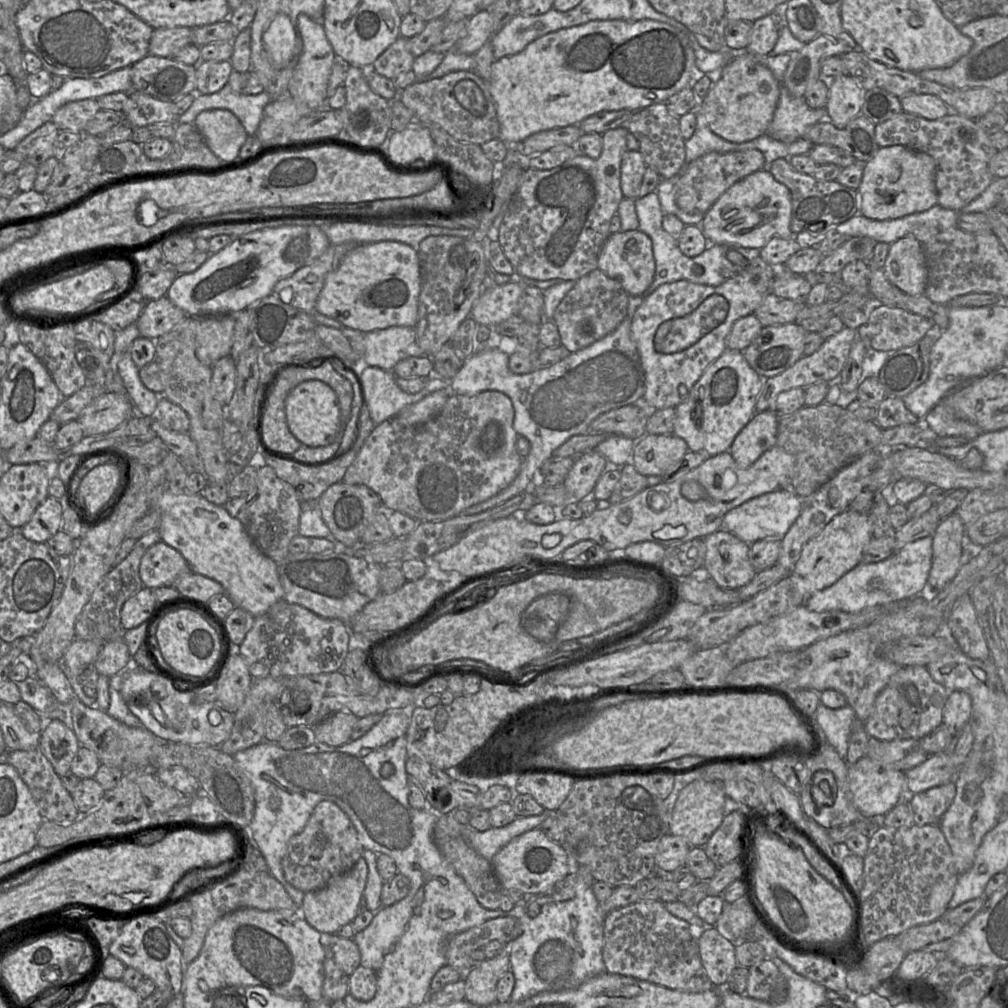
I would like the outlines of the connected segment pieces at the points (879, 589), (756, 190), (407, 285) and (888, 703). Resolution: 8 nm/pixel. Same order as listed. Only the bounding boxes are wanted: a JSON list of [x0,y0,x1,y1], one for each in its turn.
[[804,536,934,613],[700,169,794,249],[315,241,420,333],[865,666,949,741]]

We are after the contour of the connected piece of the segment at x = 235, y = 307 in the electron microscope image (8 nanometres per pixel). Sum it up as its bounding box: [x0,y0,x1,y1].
[166,225,330,316]

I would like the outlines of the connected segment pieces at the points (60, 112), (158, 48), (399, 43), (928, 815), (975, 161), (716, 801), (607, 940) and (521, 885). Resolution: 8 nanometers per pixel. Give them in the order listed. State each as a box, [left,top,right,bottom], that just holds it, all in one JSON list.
[[51,99,101,133],[149,27,192,57],[372,36,415,79],[910,781,955,826],[875,110,998,210],[670,780,726,847],[603,900,716,993],[491,828,572,893]]

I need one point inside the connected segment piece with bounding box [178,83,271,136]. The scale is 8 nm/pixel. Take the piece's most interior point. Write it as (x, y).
(248, 109)

